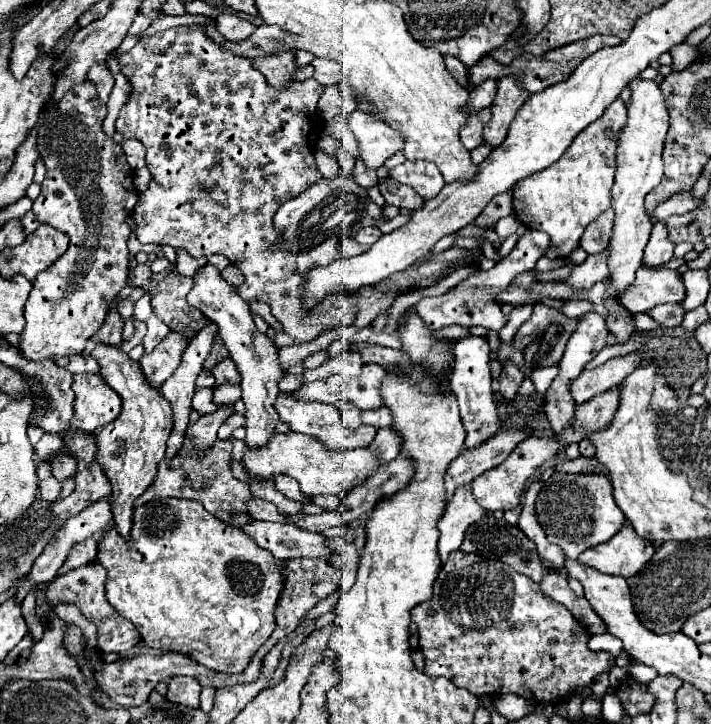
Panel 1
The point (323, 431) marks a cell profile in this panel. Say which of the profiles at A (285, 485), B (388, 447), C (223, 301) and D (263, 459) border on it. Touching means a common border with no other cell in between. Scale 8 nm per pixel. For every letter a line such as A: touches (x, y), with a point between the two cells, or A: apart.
A: apart
B: touches (372, 439)
C: touches (275, 408)
D: touches (325, 444)

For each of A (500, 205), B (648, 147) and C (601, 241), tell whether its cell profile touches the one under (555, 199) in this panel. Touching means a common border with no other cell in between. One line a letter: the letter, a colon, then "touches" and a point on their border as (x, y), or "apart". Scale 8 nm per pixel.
A: touches (511, 201)
B: touches (615, 153)
C: touches (590, 223)

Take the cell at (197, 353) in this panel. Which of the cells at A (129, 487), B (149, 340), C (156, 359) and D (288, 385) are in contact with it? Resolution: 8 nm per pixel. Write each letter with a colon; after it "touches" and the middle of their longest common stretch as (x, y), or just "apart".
A: touches (172, 419)
B: apart
C: touches (177, 366)
D: apart

